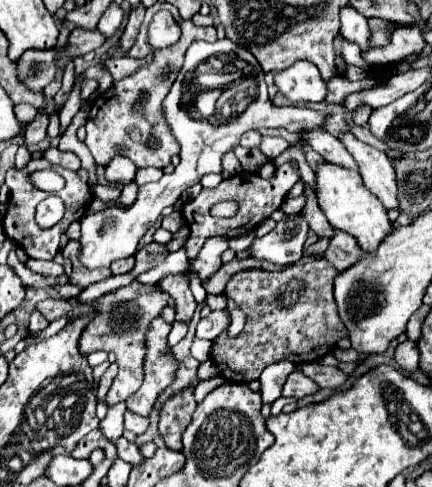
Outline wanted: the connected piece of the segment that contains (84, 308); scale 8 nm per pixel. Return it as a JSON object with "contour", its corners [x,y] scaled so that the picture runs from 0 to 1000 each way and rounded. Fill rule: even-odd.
{"contour":[[[306,577],[292,589],[278,589],[269,598],[255,598],[236,606],[222,618],[208,622],[185,622],[181,610],[167,614],[106,614],[83,626],[83,634],[111,655],[130,659],[144,647],[157,647],[157,663],[185,647],[204,647],[208,639],[218,643],[208,663],[194,671],[185,688],[185,725],[204,729],[213,721],[245,721],[269,729],[273,745],[273,770],[264,774],[255,803],[245,811],[250,832],[269,832],[278,823],[292,823],[315,799],[324,799],[324,786],[333,778],[333,729],[338,729],[338,680],[361,655],[361,647],[375,643],[375,634],[389,626],[394,606],[384,598],[370,598],[366,585],[329,585],[324,577]]]}

